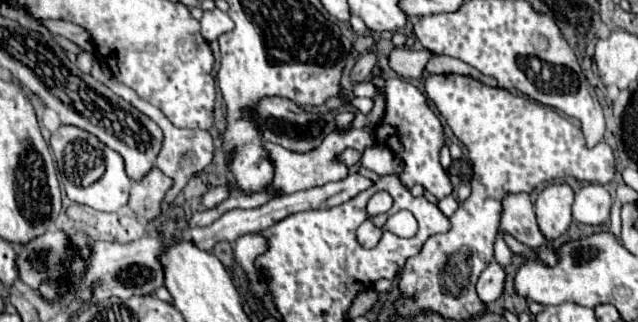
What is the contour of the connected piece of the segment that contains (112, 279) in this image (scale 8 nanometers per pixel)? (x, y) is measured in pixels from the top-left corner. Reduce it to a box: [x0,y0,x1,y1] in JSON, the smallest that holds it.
[81,235,165,303]

